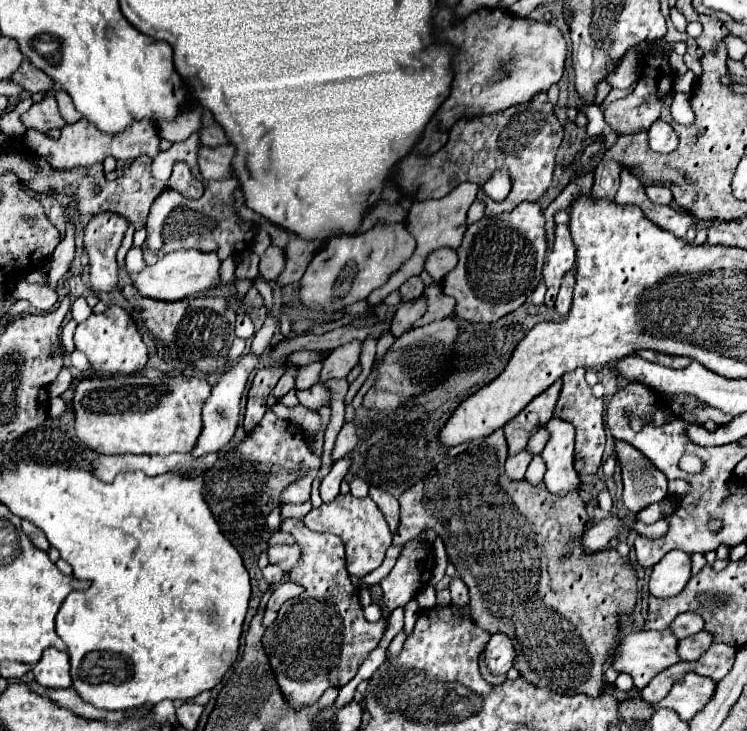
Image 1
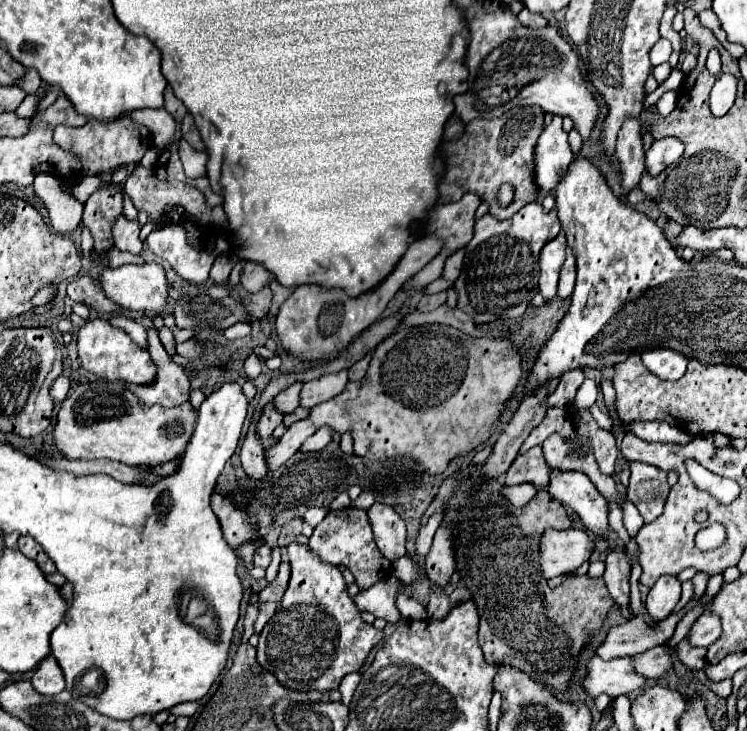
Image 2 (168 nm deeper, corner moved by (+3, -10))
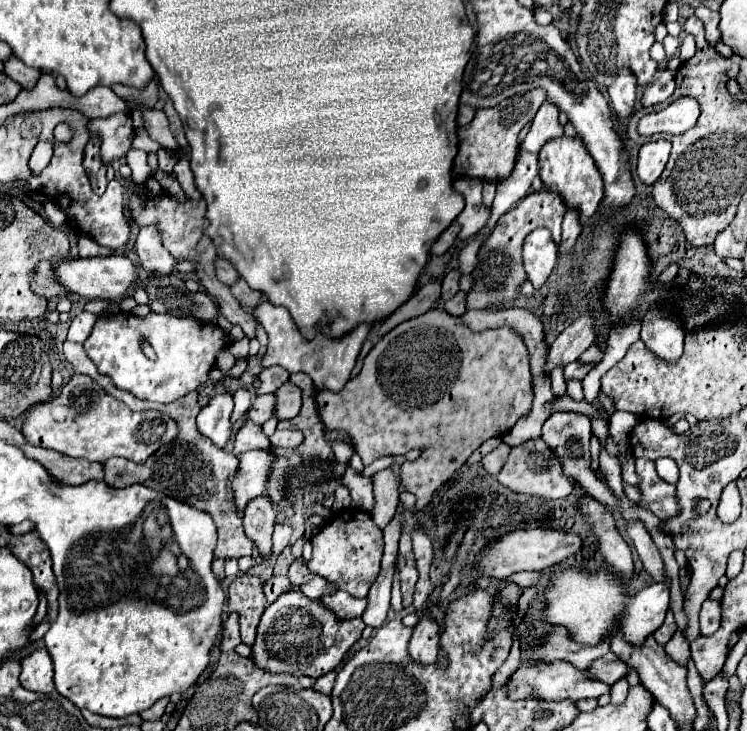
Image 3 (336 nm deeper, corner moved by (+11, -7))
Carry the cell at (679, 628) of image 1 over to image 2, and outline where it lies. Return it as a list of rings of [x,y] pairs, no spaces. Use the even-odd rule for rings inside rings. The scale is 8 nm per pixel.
[[[703,612],[689,628],[689,634],[687,634],[687,640],[691,646],[695,648],[707,648],[709,644],[713,644],[721,634],[721,622],[717,616],[713,614],[707,614]]]

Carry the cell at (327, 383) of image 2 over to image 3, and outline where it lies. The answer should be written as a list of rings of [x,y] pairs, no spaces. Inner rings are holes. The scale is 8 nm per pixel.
[[[293,383],[281,385],[275,393],[275,411],[273,417],[279,421],[293,419],[301,409],[301,389]]]

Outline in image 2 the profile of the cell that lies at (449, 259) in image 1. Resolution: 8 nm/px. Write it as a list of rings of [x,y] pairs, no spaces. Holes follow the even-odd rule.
[[[463,250],[455,252],[453,256],[449,256],[445,260],[445,268],[443,268],[443,276],[441,278],[455,282],[457,280],[457,274],[461,272],[461,264],[463,264]]]

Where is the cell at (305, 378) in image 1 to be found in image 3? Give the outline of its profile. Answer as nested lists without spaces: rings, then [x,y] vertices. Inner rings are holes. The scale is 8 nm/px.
[[[259,395],[251,403],[247,411],[247,419],[257,425],[263,425],[269,417],[273,417],[273,395]]]

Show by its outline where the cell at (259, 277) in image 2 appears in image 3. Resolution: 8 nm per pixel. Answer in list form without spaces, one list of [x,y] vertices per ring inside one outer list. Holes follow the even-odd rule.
[[[215,259],[215,275],[225,285],[233,285],[239,279],[235,267],[229,261],[225,261],[225,259]]]

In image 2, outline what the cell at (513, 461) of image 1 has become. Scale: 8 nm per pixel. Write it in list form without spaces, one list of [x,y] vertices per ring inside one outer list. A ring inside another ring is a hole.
[[[535,446],[531,450],[527,450],[525,454],[519,454],[511,468],[505,474],[505,484],[507,486],[515,486],[521,482],[531,482],[537,488],[545,488],[549,480],[549,468],[543,460],[543,452],[541,446]]]

